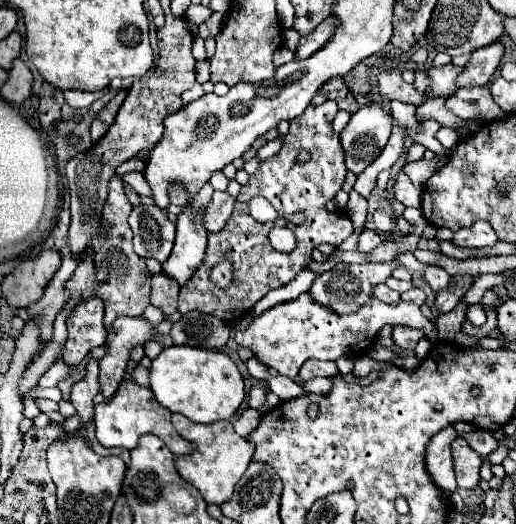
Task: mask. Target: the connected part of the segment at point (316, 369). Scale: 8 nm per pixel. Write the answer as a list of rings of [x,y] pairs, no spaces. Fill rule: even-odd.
[[[309,359],[303,363],[299,377],[309,381],[313,377],[335,377],[339,375],[339,369],[335,361],[319,361],[319,359]]]

